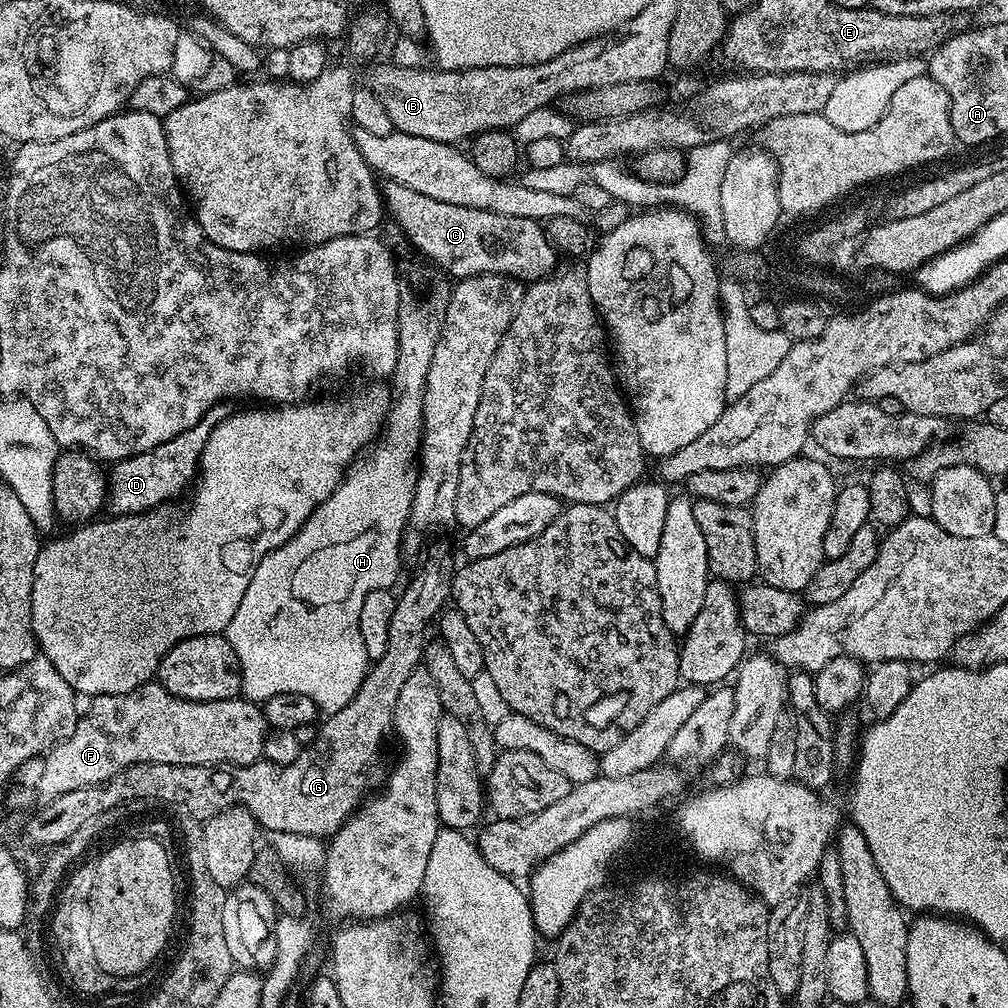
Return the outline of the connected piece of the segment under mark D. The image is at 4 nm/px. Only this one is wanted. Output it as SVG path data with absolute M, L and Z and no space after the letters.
M223 403L215 404L197 424L190 426L190 430L182 430L182 434L170 438L170 442L162 442L154 446L154 450L115 461L111 465L112 472L110 468L107 473L107 507L112 507L111 511L117 516L134 516L138 512L150 512L165 502L179 501L179 496L183 497L195 481L206 438L210 438L214 426L221 424L230 415L229 409L224 408L227 407Z

